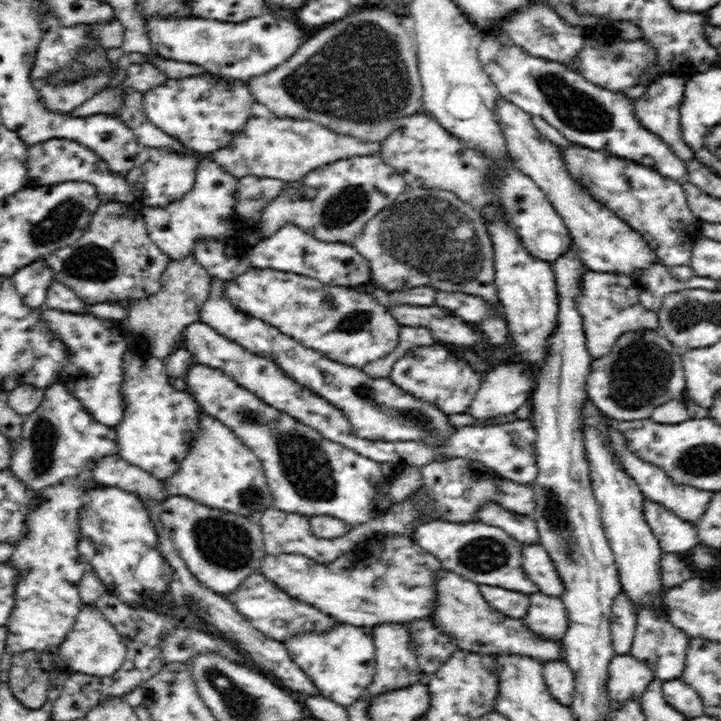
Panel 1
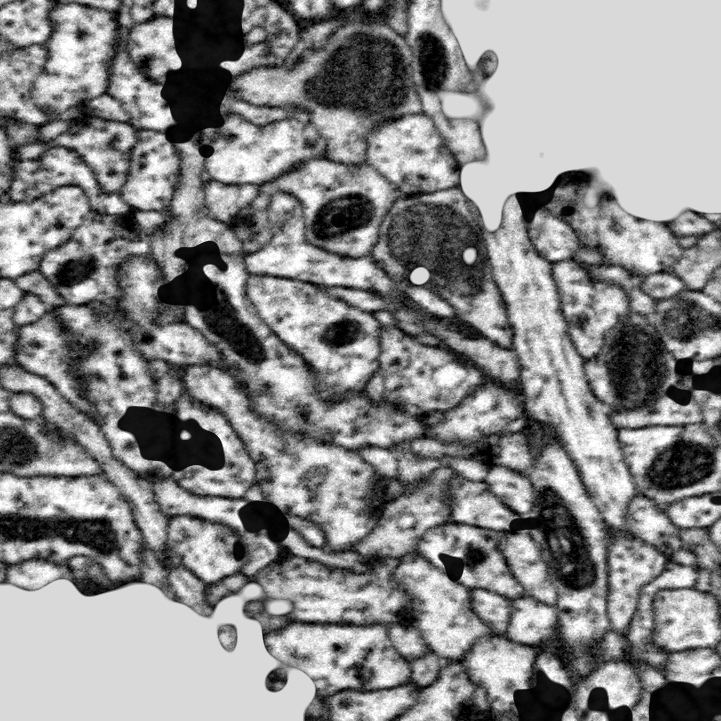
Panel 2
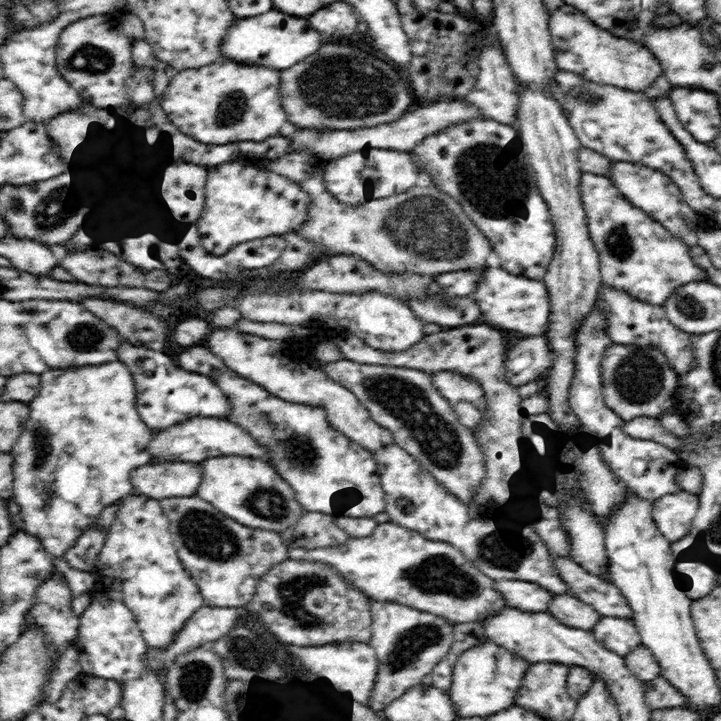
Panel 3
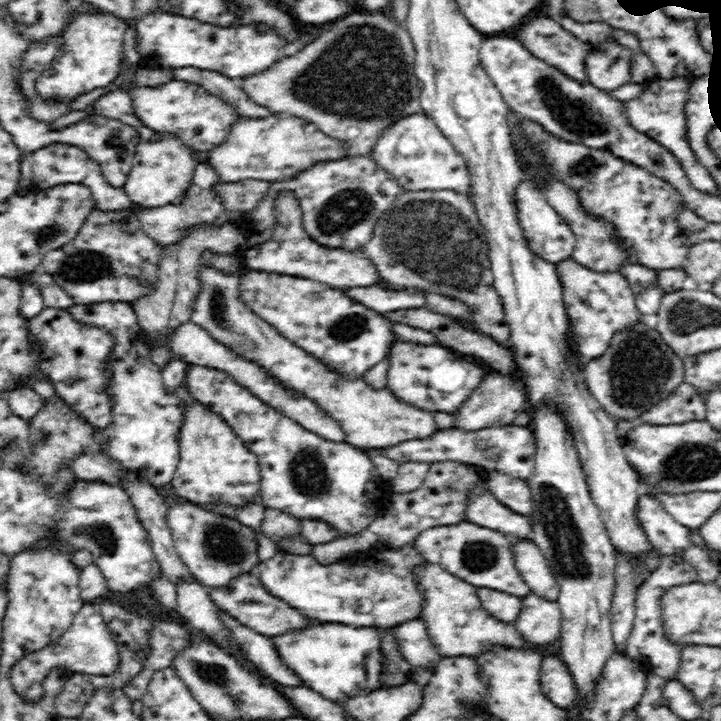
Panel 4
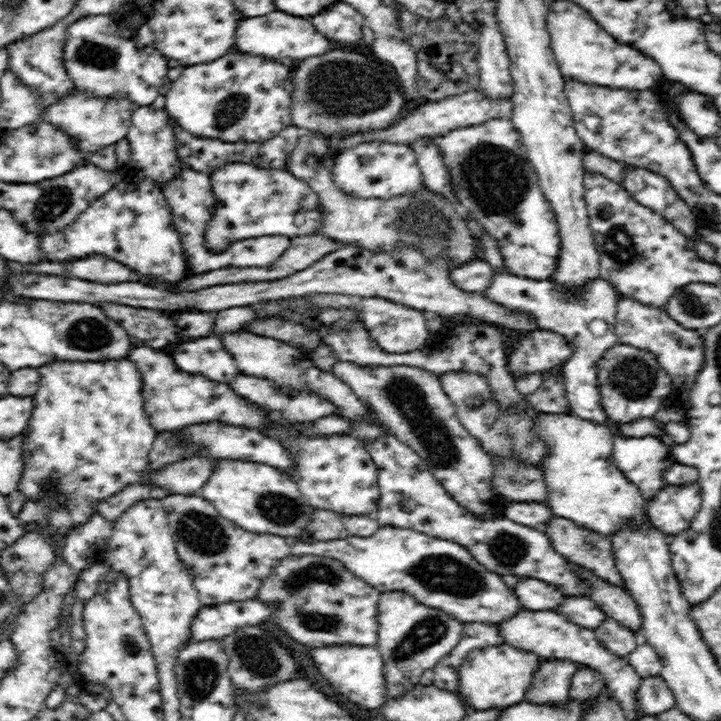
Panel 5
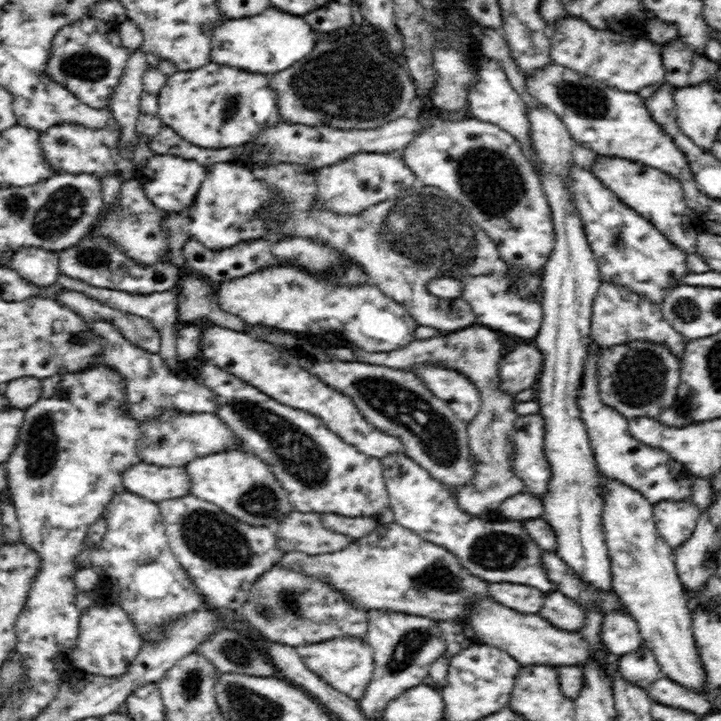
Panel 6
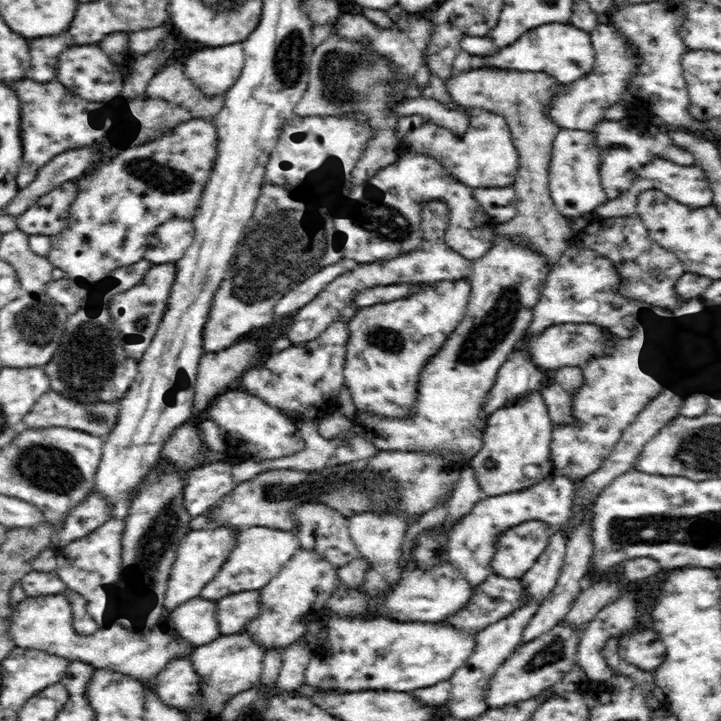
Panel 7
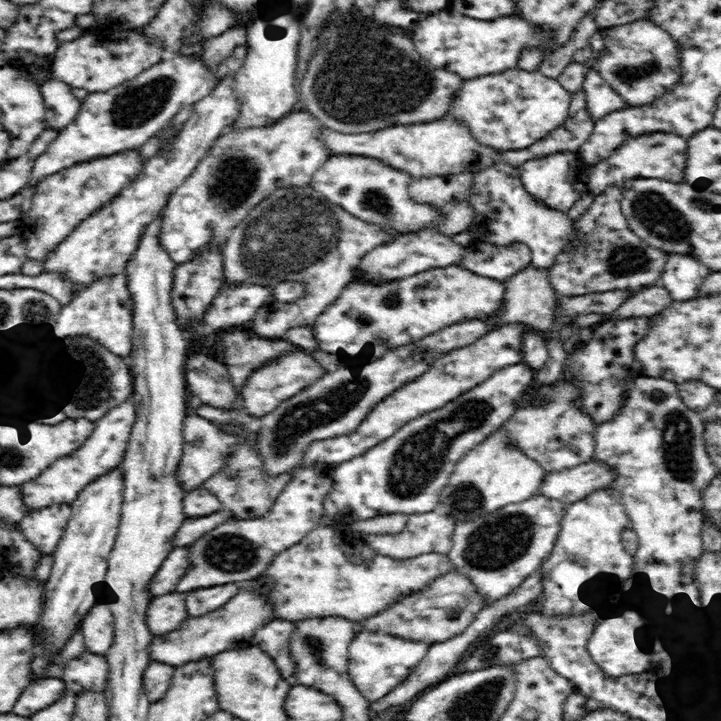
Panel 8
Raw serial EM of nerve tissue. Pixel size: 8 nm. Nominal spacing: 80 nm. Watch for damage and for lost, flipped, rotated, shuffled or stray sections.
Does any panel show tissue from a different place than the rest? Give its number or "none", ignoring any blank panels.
none

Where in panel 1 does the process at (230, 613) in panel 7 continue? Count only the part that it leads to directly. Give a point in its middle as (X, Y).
(514, 605)

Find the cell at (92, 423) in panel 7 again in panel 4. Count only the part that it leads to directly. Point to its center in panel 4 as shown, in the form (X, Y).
(686, 405)

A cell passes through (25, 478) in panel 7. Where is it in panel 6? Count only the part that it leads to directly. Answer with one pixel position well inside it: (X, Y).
(705, 448)

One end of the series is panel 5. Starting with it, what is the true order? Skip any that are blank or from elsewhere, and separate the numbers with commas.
5, 3, 6, 8, 1, 4, 2, 7

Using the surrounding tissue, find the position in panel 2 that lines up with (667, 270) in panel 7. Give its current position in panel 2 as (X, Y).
(53, 270)

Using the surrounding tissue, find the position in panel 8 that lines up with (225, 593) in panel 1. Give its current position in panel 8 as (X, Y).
(495, 593)

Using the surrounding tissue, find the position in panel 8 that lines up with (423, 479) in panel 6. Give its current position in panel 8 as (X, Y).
(297, 479)

